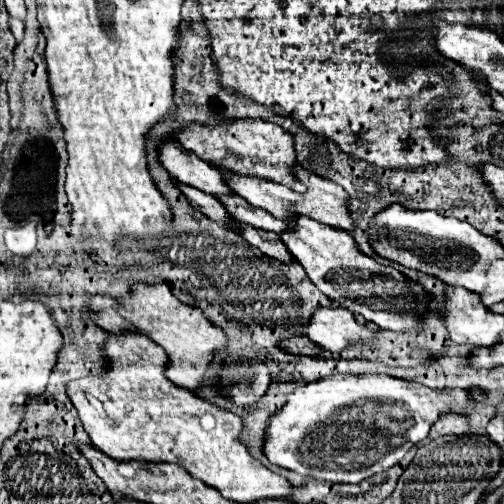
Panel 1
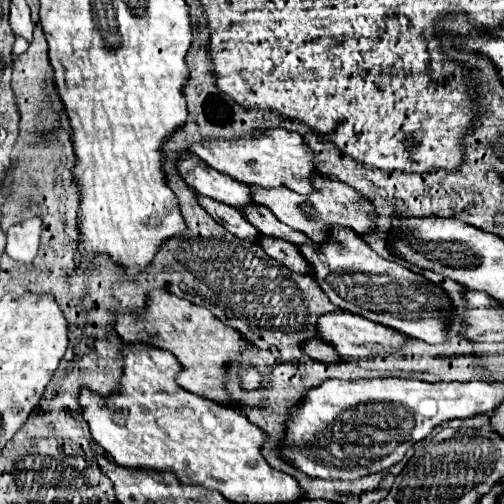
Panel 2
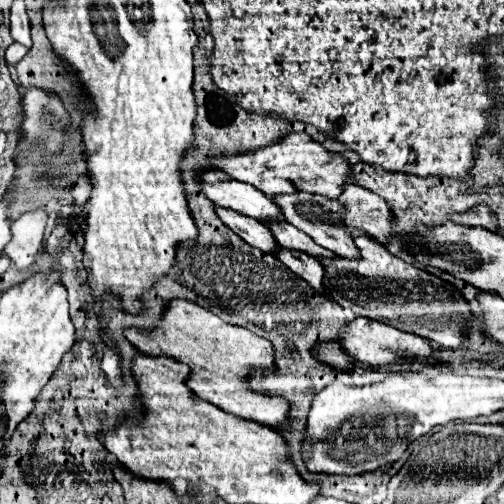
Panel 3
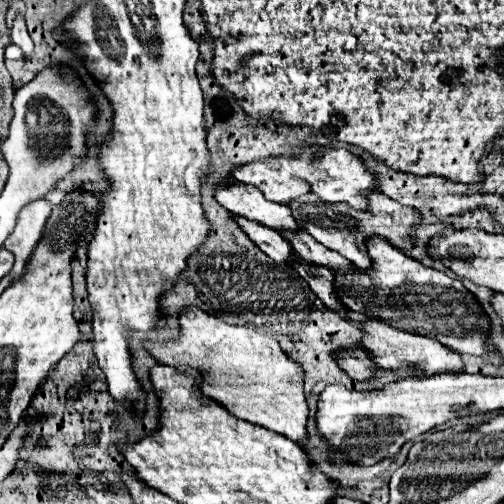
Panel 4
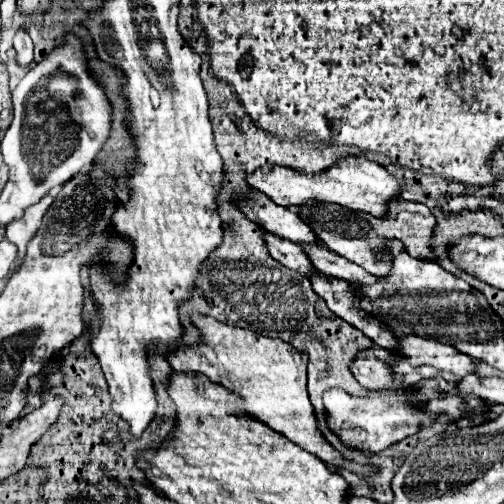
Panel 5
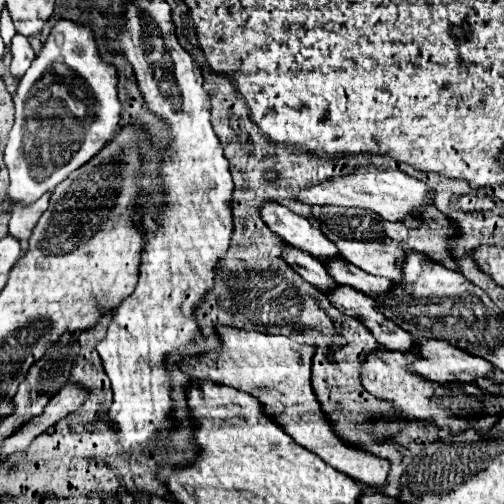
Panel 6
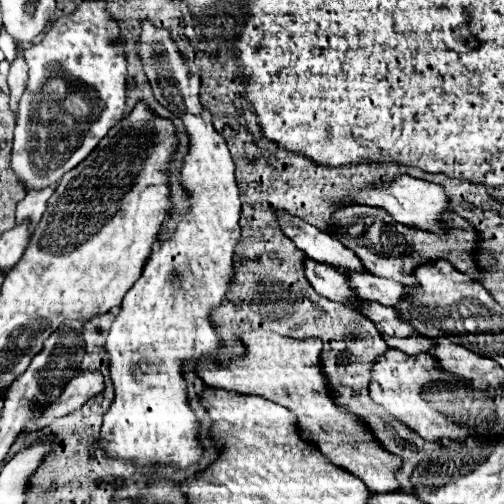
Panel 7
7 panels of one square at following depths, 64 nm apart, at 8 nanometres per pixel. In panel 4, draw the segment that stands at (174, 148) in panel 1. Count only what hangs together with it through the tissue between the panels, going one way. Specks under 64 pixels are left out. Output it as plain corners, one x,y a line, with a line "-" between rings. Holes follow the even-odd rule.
232,182
216,190
216,200
224,204
232,214
244,216
252,222
264,224
272,230
286,230
286,232
298,232
302,230
298,222
294,220
288,206
272,204
264,198
262,192
256,192
256,188
248,188
246,184

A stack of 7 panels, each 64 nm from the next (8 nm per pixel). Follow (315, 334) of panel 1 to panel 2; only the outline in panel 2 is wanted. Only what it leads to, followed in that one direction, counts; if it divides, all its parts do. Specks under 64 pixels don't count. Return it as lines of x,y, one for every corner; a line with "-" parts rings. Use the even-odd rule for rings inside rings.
328,312
324,316
320,316
318,320
318,332
320,336
334,344
334,348
338,350
340,356
358,356
358,358
366,358
366,356
376,356
376,354
384,354
384,352
394,352
404,348
404,344
408,342
408,336
402,332
396,332
394,328
376,324
372,320
366,320
364,316
352,314
352,312

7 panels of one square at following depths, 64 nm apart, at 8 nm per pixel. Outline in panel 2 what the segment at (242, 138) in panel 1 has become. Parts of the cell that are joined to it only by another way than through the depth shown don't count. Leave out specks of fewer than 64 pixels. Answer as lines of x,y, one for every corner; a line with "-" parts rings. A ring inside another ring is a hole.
284,128
268,130
266,134
256,134
254,138
244,136
240,142
226,140
202,140
192,146
192,152
198,154
208,166
220,170
222,174
232,176
244,184
254,184
266,190
286,186
300,194
314,192
312,180
318,176
314,162
314,152
298,132
288,132

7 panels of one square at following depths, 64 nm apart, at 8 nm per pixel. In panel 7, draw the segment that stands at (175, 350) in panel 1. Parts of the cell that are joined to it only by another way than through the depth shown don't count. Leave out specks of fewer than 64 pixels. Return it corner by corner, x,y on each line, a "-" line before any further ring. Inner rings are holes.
254,330
242,334
242,342
248,348
244,356
238,356
224,366
200,364
198,374
208,386
224,388
240,394
262,396
266,400
272,400
292,410
298,418
302,436
306,440
312,440
324,452
324,456
328,456
328,460
360,476
364,484
368,484
372,494
400,492
400,482
396,478
396,472
402,466
402,458
390,454
376,440
376,436
364,424
364,420
360,420
360,416
336,404
336,398
322,370
322,360
320,360
322,340
318,338
296,340
266,330

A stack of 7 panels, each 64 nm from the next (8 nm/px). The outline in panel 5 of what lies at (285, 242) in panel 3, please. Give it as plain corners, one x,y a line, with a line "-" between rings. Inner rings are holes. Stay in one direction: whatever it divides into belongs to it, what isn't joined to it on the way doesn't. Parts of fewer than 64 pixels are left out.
320,244
308,246
308,248
304,248
304,252
308,252
312,264
316,264
316,268
320,268
320,272
324,272
330,278
340,278
340,280
346,280
346,282
358,284
358,286
372,286
372,284
380,282
378,276
364,272
364,268
344,260
342,256
338,256
336,252
328,250
328,248
320,248

